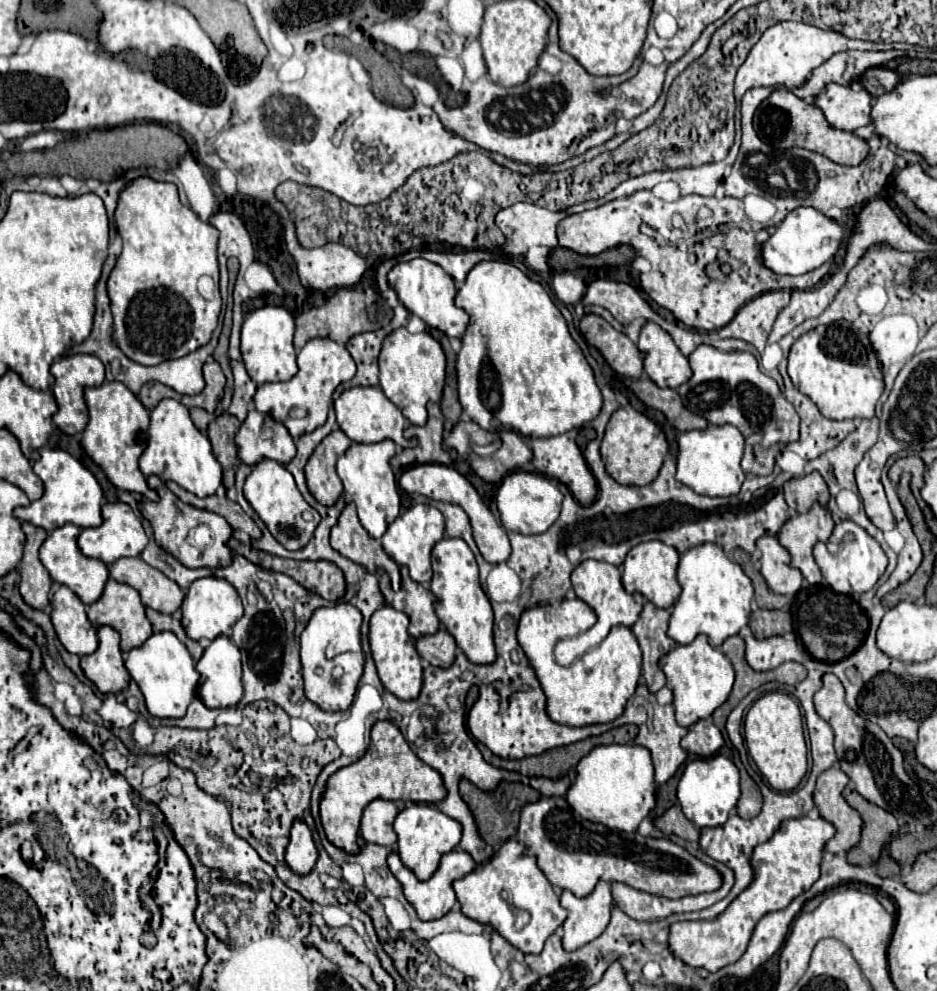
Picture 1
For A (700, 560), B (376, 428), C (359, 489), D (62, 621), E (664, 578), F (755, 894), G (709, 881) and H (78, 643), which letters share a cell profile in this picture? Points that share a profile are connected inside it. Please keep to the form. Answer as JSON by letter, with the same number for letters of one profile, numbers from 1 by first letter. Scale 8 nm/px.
{"A":1,"B":2,"C":3,"D":4,"E":5,"F":6,"G":7,"H":4}

